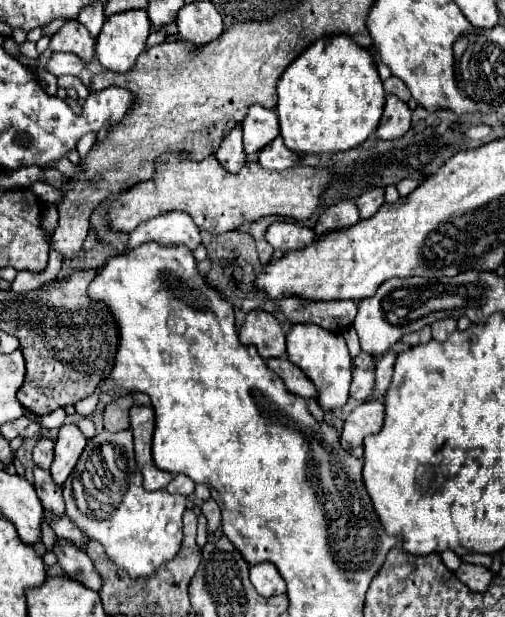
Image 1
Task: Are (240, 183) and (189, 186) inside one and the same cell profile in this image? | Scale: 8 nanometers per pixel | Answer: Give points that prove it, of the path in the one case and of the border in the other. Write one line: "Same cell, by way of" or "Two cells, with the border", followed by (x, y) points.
Same cell, by way of (213, 182)

